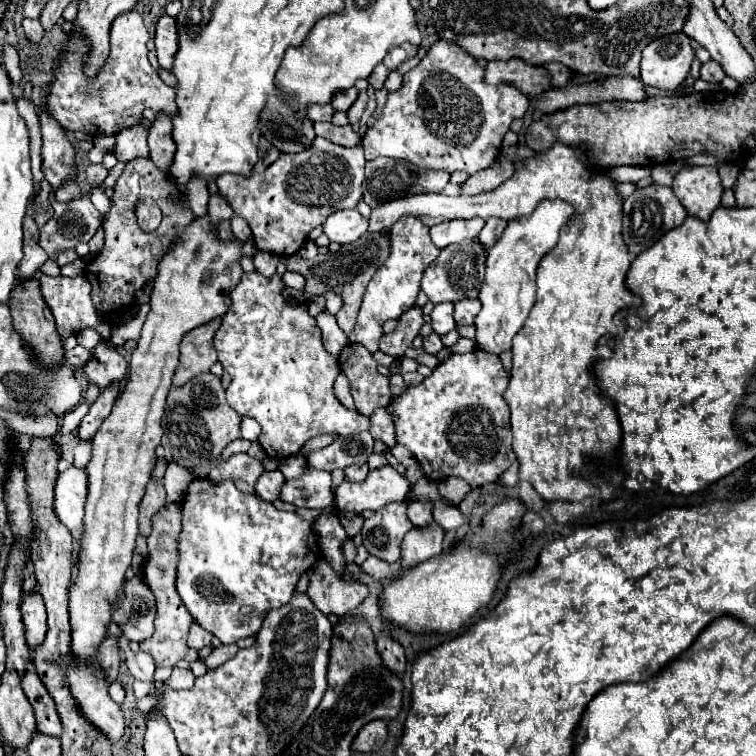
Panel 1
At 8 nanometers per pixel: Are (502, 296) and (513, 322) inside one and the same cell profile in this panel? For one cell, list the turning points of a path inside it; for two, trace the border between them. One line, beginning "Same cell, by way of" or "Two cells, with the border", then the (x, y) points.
Same cell, by way of (507, 309)

